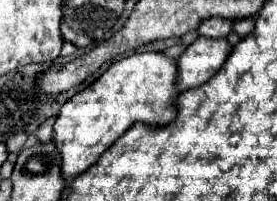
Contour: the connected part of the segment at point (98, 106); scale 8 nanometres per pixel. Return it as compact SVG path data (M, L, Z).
M135 53L113 63L97 81L93 81L87 89L73 95L63 107L53 125L53 145L61 153L61 177L69 183L87 167L91 167L101 153L105 153L135 121L157 121L159 111L167 111L167 121L173 117L171 103L177 97L175 91L175 73L177 63L175 59L167 59L161 53Z

